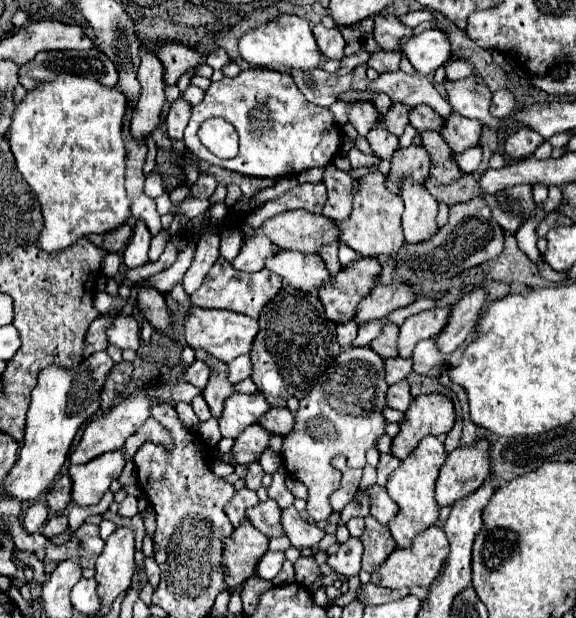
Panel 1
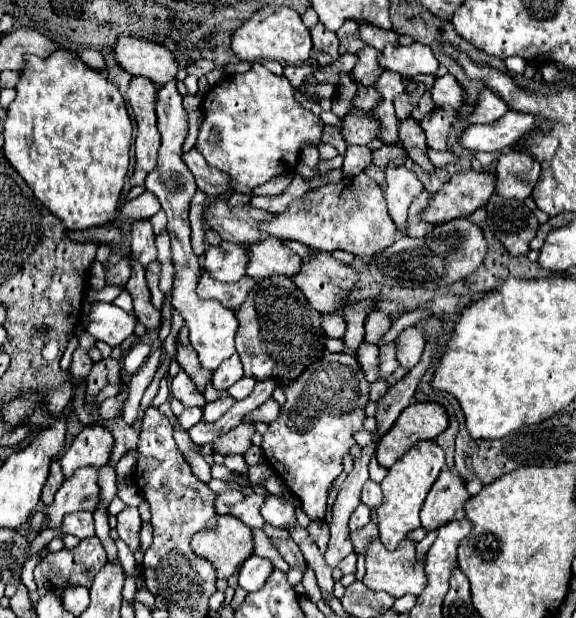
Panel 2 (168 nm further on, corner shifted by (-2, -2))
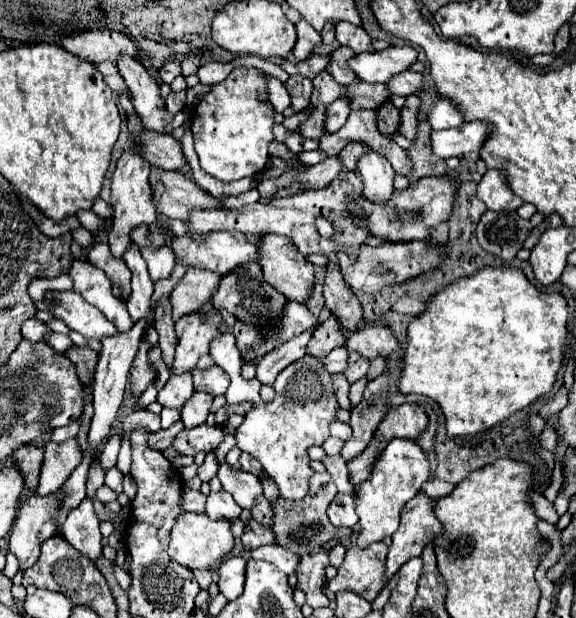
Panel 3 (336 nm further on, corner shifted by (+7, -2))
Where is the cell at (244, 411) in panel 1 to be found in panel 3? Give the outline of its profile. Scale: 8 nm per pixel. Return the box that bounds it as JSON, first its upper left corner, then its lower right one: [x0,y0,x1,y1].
[182,392,212,428]

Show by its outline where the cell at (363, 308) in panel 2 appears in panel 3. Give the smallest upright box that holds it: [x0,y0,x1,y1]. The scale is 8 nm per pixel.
[308,316,346,358]

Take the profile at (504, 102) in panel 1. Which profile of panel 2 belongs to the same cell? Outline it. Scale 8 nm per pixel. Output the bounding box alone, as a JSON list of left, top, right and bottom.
[467,90,507,124]

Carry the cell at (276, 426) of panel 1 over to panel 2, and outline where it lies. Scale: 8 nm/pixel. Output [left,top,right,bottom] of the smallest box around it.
[247,398,279,424]

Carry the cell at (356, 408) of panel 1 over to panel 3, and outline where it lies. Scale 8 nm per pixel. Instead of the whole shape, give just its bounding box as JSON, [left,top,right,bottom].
[236,354,338,500]

